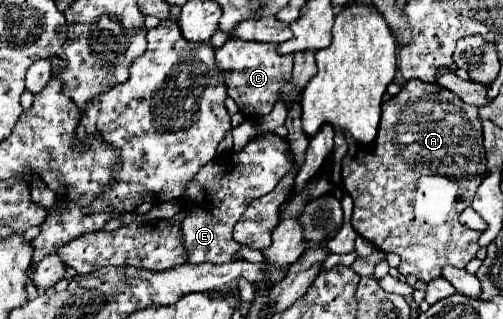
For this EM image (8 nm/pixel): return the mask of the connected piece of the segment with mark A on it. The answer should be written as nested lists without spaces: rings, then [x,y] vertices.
[[[408,79],[400,93],[382,105],[382,119],[374,149],[370,149],[370,153],[364,149],[356,157],[346,155],[342,161],[344,189],[354,199],[352,227],[380,251],[398,253],[402,257],[398,267],[402,275],[416,275],[416,279],[428,283],[442,277],[444,265],[464,269],[480,249],[480,233],[464,227],[458,217],[466,207],[470,207],[482,177],[486,177],[486,171],[478,107],[464,103],[456,93],[436,83]]]

